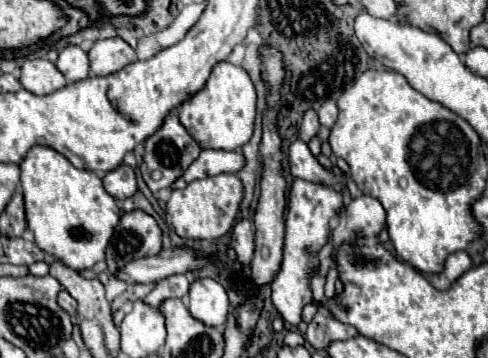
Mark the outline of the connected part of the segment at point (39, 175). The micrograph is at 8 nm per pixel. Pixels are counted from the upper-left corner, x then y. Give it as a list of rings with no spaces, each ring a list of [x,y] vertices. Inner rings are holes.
[[[32,146],[20,168],[26,224],[34,234],[36,246],[72,270],[86,270],[104,260],[104,250],[118,226],[120,210],[116,200],[102,188],[96,172],[74,168],[60,152],[48,146]]]

